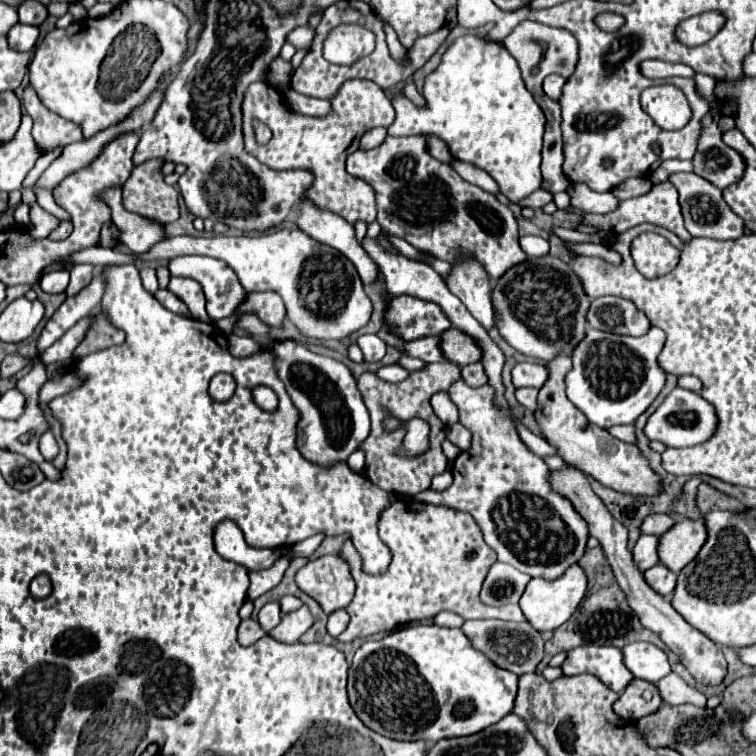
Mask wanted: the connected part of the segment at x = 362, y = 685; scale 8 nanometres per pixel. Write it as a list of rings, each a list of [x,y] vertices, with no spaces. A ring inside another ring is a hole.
[[[413,625],[413,627],[405,629],[405,631],[397,631],[397,633],[385,635],[379,641],[365,641],[357,649],[357,653],[353,657],[353,663],[349,667],[349,685],[347,685],[347,691],[349,691],[349,703],[351,703],[353,711],[375,733],[381,733],[383,737],[391,737],[391,739],[401,739],[401,741],[419,741],[419,739],[423,739],[423,741],[433,745],[433,743],[437,743],[439,739],[445,739],[445,737],[467,737],[467,735],[479,733],[485,727],[491,727],[499,719],[503,719],[509,713],[513,713],[515,695],[517,695],[517,679],[519,677],[515,673],[497,667],[495,663],[491,663],[491,659],[487,659],[481,651],[477,651],[471,645],[469,637],[461,629],[447,629],[447,627],[439,627],[439,625]]]

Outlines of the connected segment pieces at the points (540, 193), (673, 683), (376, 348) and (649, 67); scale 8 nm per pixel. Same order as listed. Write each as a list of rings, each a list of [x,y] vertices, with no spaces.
[[[537,189],[537,191],[533,191],[529,197],[525,197],[525,199],[521,199],[517,205],[519,207],[531,207],[531,209],[541,209],[545,203],[549,203],[553,199],[553,195],[549,193],[549,191],[545,191],[545,189]]]
[[[669,673],[667,677],[663,677],[659,683],[657,683],[659,691],[661,691],[661,697],[667,705],[683,705],[683,703],[691,703],[691,705],[697,705],[697,707],[705,707],[707,703],[707,697],[687,685],[677,673]]]
[[[369,333],[361,335],[355,343],[363,351],[365,361],[379,361],[379,359],[383,359],[385,349],[387,349],[387,345],[383,343],[383,339],[379,339],[377,335],[369,335]]]
[[[643,61],[641,73],[649,79],[667,79],[667,77],[693,77],[695,71],[685,64],[667,63],[667,61]]]

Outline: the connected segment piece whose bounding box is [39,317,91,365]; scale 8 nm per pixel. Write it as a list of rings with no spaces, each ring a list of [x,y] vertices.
[[[83,317],[83,319],[81,319],[75,327],[71,327],[59,341],[55,341],[49,349],[45,349],[45,351],[39,355],[39,361],[45,363],[45,365],[49,365],[49,363],[55,363],[55,361],[71,359],[75,347],[83,341],[89,325],[91,325],[91,319],[89,319],[89,317]]]

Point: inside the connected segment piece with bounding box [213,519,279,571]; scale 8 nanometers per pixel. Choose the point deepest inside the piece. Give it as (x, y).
(229, 543)

